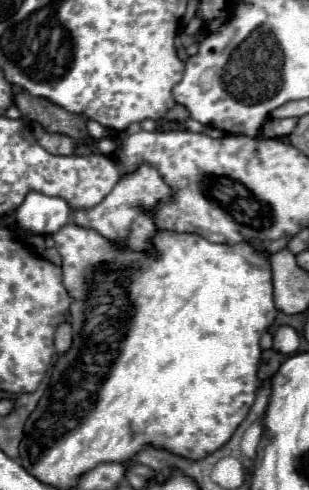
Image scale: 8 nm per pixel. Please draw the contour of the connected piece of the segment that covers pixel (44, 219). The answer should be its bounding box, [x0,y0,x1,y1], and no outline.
[16,192,70,234]

